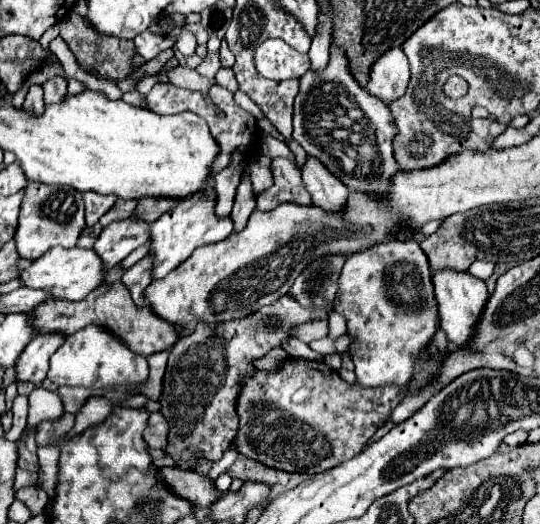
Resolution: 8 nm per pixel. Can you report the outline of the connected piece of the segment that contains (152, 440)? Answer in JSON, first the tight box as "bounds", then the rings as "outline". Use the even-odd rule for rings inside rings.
{"bounds":[143,413,167,449],"outline":[[[151,413],[147,421],[147,429],[143,431],[143,437],[147,439],[147,445],[153,449],[163,449],[167,445],[167,419],[161,413]]]}

